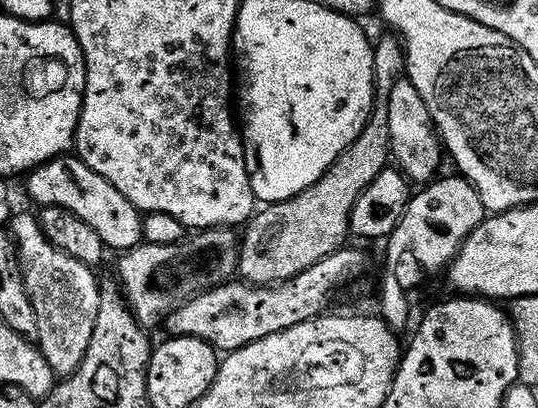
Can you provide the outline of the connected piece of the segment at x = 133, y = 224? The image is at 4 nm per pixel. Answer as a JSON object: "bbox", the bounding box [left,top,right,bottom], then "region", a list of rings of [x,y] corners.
{"bbox":[23,157,144,251],"region":[[[51,157],[46,163],[35,165],[28,170],[23,181],[24,189],[36,207],[53,205],[68,209],[74,215],[78,215],[82,223],[94,227],[98,239],[102,239],[102,243],[109,250],[123,251],[141,244],[144,236],[144,218],[141,210],[136,209],[134,203],[130,203],[130,199],[126,199],[126,195],[118,191],[118,187],[102,179],[98,171],[90,171],[90,167],[86,167],[86,163],[82,163],[79,157]]]}

